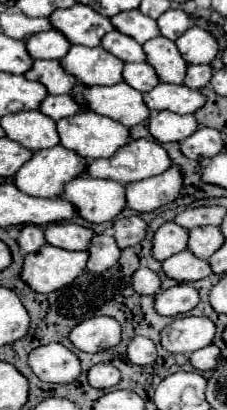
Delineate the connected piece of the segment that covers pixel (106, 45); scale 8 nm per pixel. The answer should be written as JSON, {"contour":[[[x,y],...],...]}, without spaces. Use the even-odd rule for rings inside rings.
{"contour":[[[109,31],[107,35],[103,35],[101,47],[125,63],[127,61],[145,61],[143,47],[135,39],[131,39],[129,35],[123,35],[119,31]]]}

